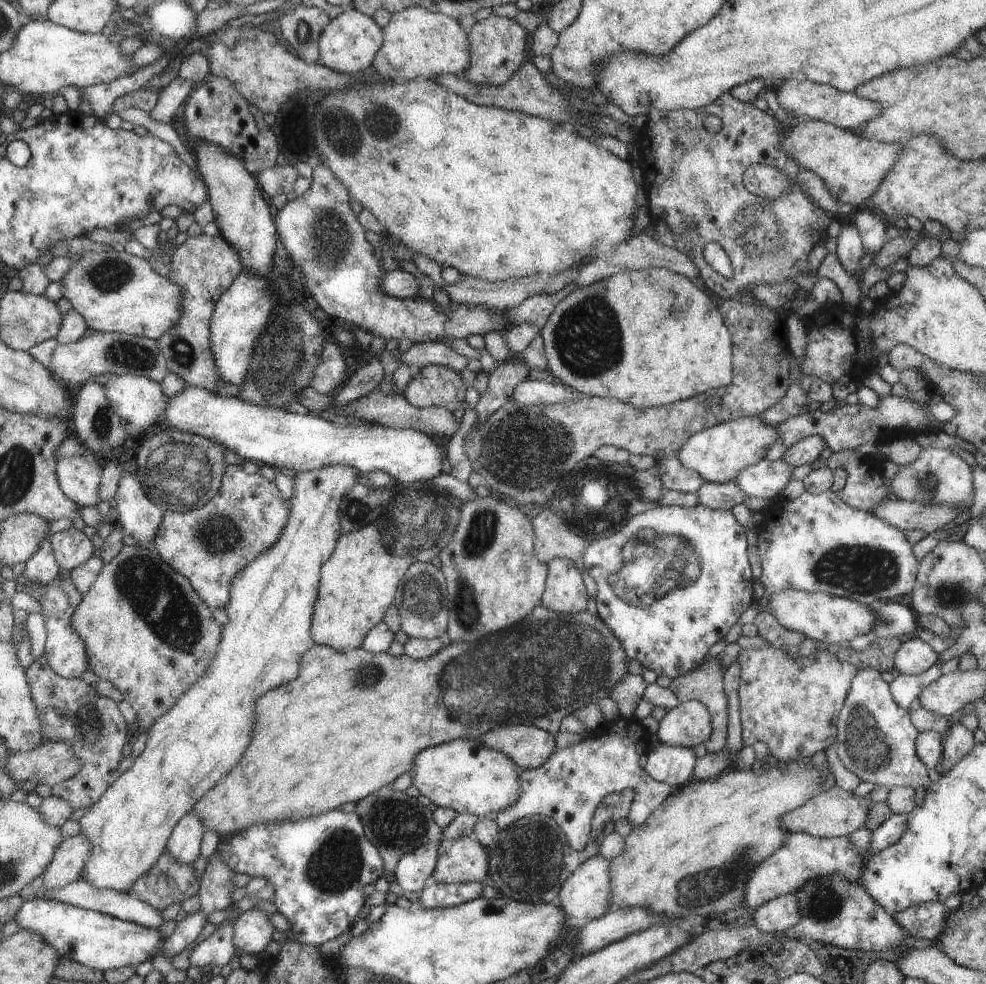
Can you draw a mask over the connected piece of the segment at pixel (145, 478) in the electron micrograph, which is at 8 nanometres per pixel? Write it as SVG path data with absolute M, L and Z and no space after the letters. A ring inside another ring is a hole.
M169 428L169 430L154 430L142 438L140 447L133 454L132 464L134 474L140 480L141 487L145 489L145 495L152 500L160 510L187 510L191 505L203 505L217 493L219 480L223 473L223 446L215 440L203 438L197 434L189 434Z

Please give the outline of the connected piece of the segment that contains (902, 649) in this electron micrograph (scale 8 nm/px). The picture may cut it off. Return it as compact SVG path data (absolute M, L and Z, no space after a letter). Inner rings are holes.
M919 638L903 639L894 656L894 668L899 674L917 675L925 672L938 659L933 650Z

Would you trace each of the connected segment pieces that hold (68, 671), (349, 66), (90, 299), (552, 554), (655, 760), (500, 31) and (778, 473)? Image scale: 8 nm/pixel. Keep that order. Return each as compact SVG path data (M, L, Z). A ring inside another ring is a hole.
M65 572L57 576L57 578L55 578L53 582L49 582L49 584L41 584L41 582L35 582L35 580L31 580L30 583L37 585L41 591L35 600L41 604L40 614L46 623L47 638L43 655L47 658L49 666L52 666L53 670L61 677L81 679L81 676L89 669L89 659L85 642L83 642L83 638L74 630L72 621L73 614L75 614L77 606L81 604L84 595L81 593L81 590L77 588L77 584L73 582L72 576L66 576L64 574Z
M344 8L325 26L319 39L320 58L318 65L344 74L360 74L372 65L373 58L383 45L383 28L360 11Z
M124 251L83 252L60 284L63 297L94 331L133 334L155 341L181 316L179 286L154 272L147 259Z
M547 508L541 512L537 510L533 518L533 534L535 534L533 554L536 554L539 562L545 564L557 557L579 561L587 541L571 534L561 524L561 520Z
M657 744L645 758L645 773L655 782L663 782L676 789L691 776L695 754L691 747Z
M491 14L475 22L469 32L469 68L461 78L475 86L503 86L519 70L525 50L525 30L513 19Z
M761 460L739 470L733 482L745 497L771 499L781 493L794 468L783 460Z

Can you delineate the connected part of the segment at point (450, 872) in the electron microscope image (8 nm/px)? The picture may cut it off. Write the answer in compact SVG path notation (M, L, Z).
M472 837L443 838L439 841L436 869L430 881L447 884L479 882L484 885L487 856L481 844Z

